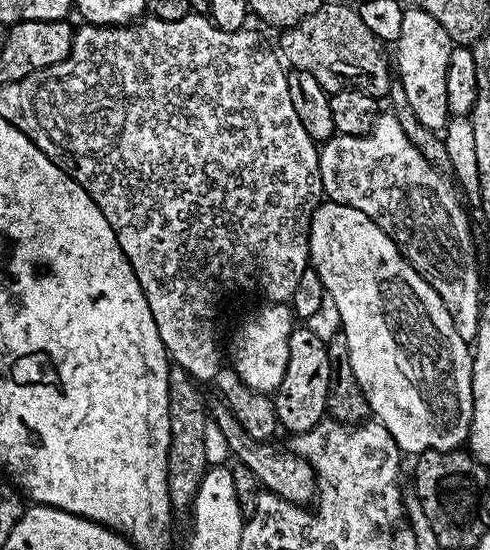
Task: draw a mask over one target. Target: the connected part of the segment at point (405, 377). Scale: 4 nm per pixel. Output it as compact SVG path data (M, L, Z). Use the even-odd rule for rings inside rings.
M323 201L315 207L310 218L310 267L314 268L323 282L323 289L329 302L334 302L338 310L338 319L342 322L341 334L348 341L348 353L352 357L352 373L356 373L356 381L360 381L360 389L364 389L364 397L368 401L373 418L382 423L384 428L395 439L396 445L402 453L411 457L417 457L424 451L456 451L459 450L470 438L470 426L472 425L472 409L474 408L474 394L472 393L472 369L474 368L474 356L471 344L465 343L456 333L456 325L452 325L452 317L440 301L436 289L402 256L402 250L372 221L372 217L364 217L360 209L352 209L352 205L340 205Z

